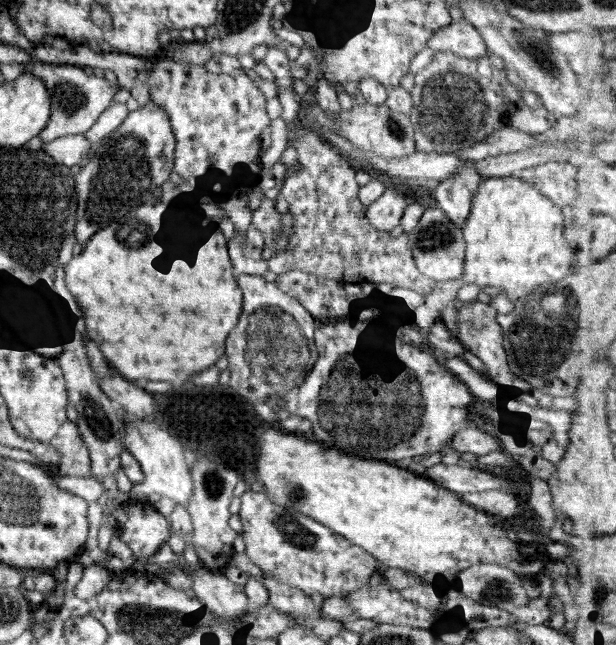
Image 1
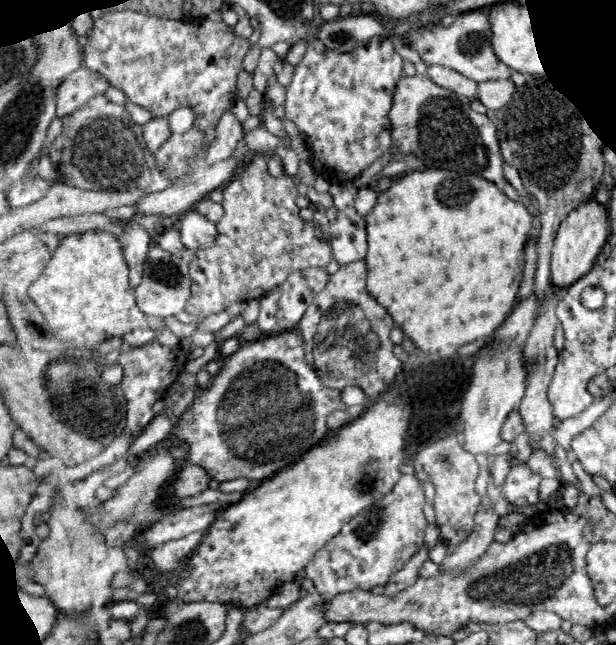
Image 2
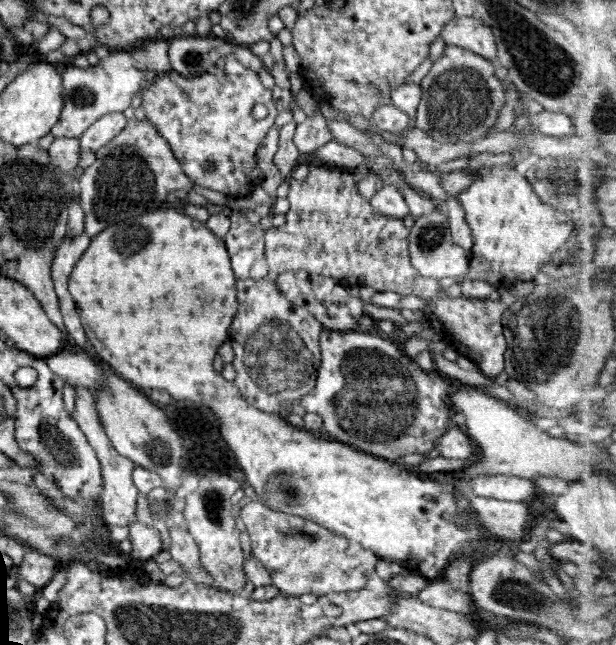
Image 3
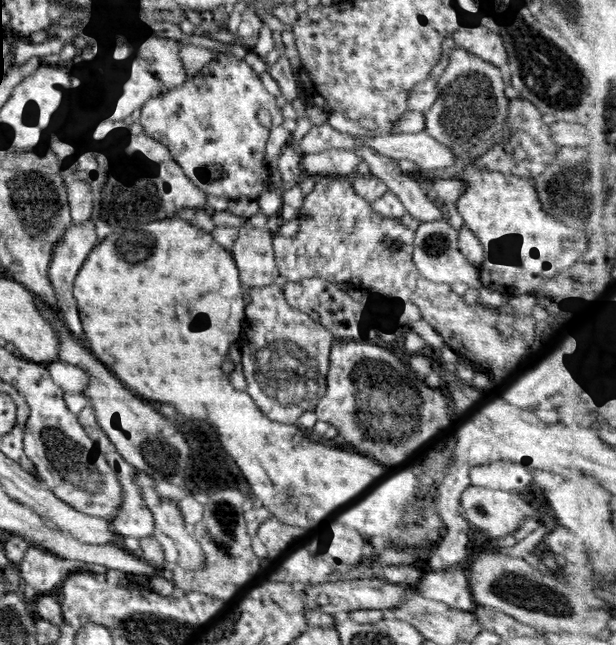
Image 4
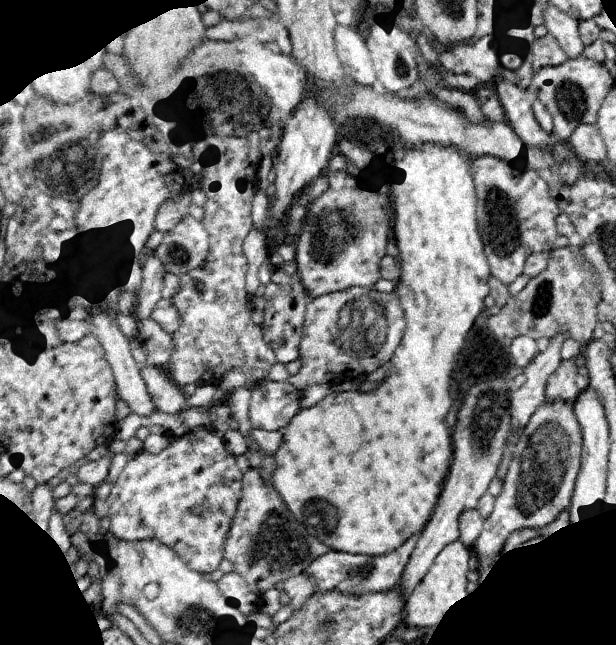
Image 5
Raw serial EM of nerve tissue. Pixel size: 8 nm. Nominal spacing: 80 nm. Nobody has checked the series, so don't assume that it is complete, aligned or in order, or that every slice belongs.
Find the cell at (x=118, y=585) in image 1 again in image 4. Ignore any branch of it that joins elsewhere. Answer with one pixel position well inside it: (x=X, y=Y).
(x=159, y=639)

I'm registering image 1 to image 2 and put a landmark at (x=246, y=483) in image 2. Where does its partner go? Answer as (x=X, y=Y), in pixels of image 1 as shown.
(x=410, y=461)

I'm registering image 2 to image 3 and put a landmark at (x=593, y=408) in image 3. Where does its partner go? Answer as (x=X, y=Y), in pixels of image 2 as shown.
(x=55, y=481)

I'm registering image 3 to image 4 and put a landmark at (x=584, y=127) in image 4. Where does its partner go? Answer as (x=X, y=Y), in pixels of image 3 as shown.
(x=575, y=117)

